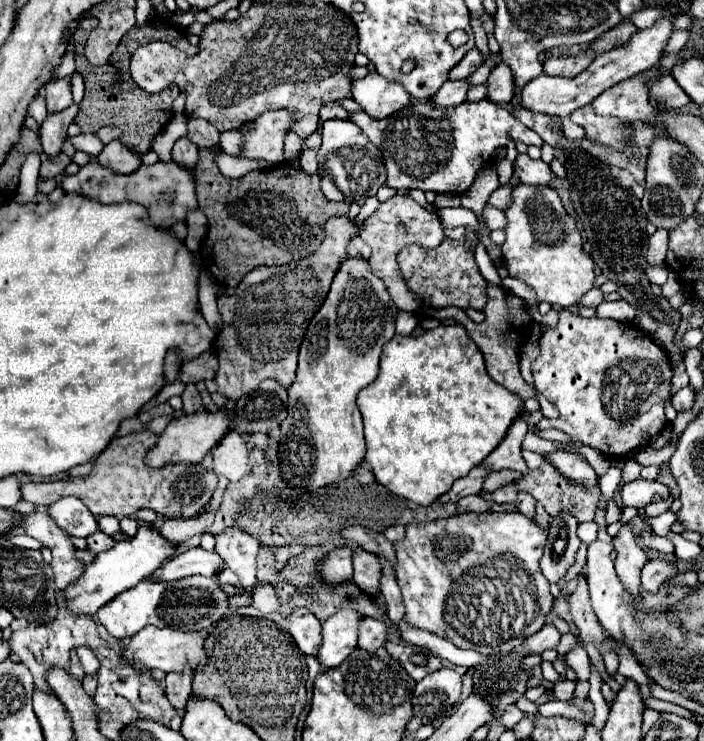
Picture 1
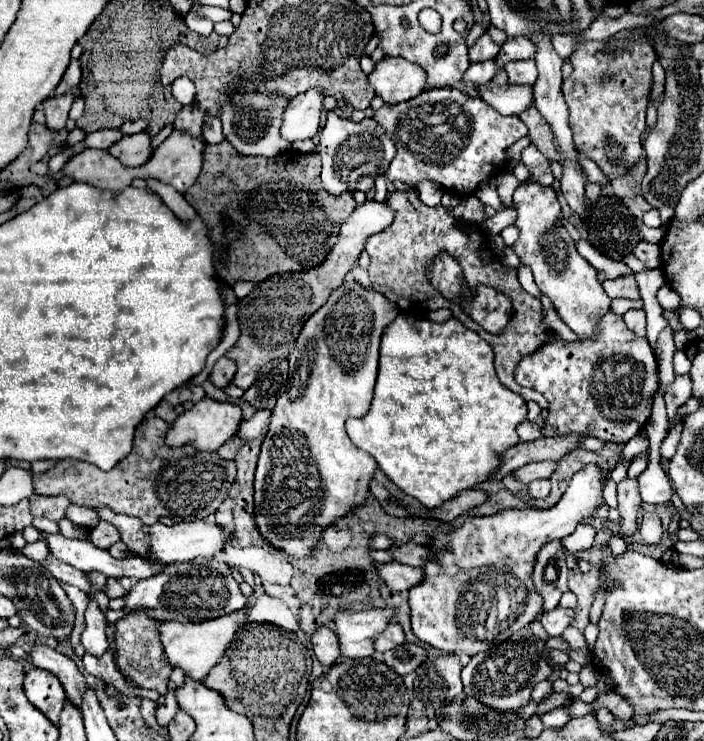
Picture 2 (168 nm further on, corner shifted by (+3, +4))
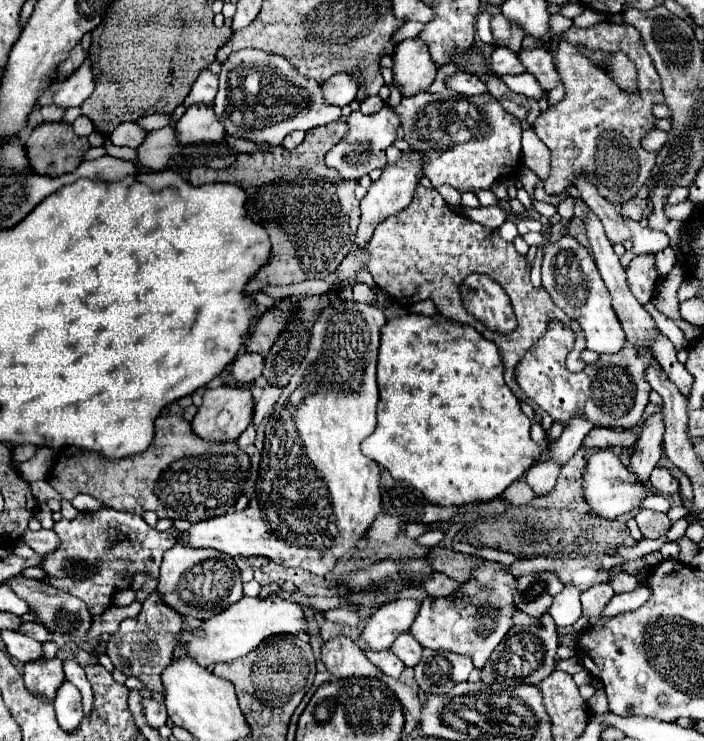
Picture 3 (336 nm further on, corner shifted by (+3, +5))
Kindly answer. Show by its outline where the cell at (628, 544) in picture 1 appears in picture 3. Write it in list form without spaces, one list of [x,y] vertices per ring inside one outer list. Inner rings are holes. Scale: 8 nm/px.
[[[661,413],[649,415],[641,425],[641,435],[635,445],[635,453],[631,457],[631,471],[639,475],[639,481],[645,483],[651,471],[659,465],[663,453],[663,433],[665,423]]]

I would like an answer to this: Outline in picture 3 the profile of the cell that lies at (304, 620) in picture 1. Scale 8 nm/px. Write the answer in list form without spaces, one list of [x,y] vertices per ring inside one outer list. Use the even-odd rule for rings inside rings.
[[[335,637],[327,641],[321,651],[321,661],[335,679],[347,677],[375,677],[383,673],[367,659],[365,651],[357,647],[349,637]]]

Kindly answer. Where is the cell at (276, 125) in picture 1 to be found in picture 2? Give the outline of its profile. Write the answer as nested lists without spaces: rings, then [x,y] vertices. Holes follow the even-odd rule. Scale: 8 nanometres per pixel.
[[[311,88],[307,92],[291,98],[283,112],[281,136],[289,142],[313,138],[317,134],[317,126],[319,126],[321,102],[323,102],[323,96],[319,94],[317,88]]]

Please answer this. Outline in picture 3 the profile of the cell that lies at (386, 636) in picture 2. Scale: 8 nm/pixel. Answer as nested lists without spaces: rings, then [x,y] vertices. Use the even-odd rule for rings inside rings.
[[[403,633],[395,639],[395,643],[391,645],[393,653],[407,665],[407,667],[415,667],[419,661],[421,661],[421,653],[423,653],[423,647],[409,635],[409,633]]]

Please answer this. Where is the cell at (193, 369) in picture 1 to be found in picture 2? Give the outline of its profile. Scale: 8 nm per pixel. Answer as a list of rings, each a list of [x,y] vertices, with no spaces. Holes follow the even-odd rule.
[[[223,356],[223,358],[219,358],[219,360],[215,362],[215,366],[213,366],[211,374],[209,374],[209,380],[211,380],[217,388],[225,388],[225,386],[231,382],[235,370],[237,370],[235,362]]]

